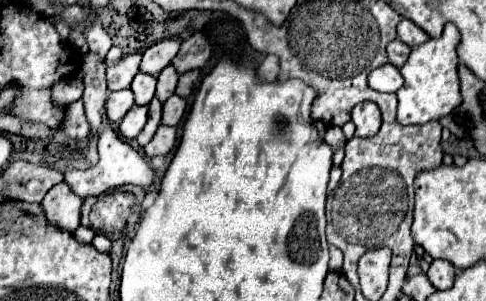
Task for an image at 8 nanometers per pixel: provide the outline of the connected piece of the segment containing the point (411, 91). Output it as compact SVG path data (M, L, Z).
M402 19L398 25L398 37L406 45L414 47L408 61L400 67L400 73L404 77L404 85L396 91L396 97L398 97L396 119L398 119L398 123L400 125L418 123L420 125L420 123L428 123L432 119L440 119L440 117L448 115L462 101L460 85L458 85L458 55L456 55L456 47L460 43L460 33L458 33L456 25L446 23L442 35L436 39L430 39L418 25L414 25L408 19Z

